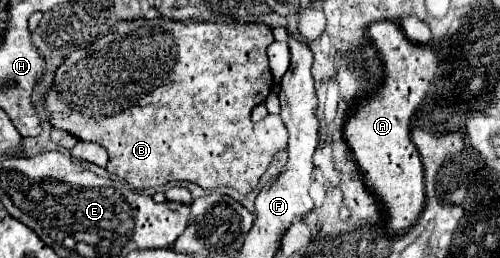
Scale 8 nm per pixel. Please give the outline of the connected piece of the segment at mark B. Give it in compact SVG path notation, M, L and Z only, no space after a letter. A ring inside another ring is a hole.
M164 18L120 20L110 34L86 48L78 48L58 68L52 92L46 96L48 120L54 128L62 128L78 140L104 146L108 150L106 170L138 190L188 180L206 190L228 186L246 196L288 144L288 132L280 118L272 130L250 120L254 106L262 104L274 86L266 56L272 42L272 28L266 24L218 26Z

